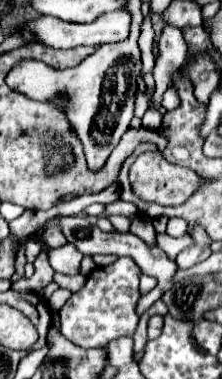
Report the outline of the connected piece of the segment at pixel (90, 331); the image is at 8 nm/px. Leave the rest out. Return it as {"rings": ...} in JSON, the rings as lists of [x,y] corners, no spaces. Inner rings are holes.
{"rings":[[[118,257],[112,265],[96,267],[86,285],[72,293],[72,297],[60,309],[60,331],[78,347],[106,347],[112,339],[132,337],[138,325],[136,305],[142,297],[138,287],[140,269],[132,257]]]}

